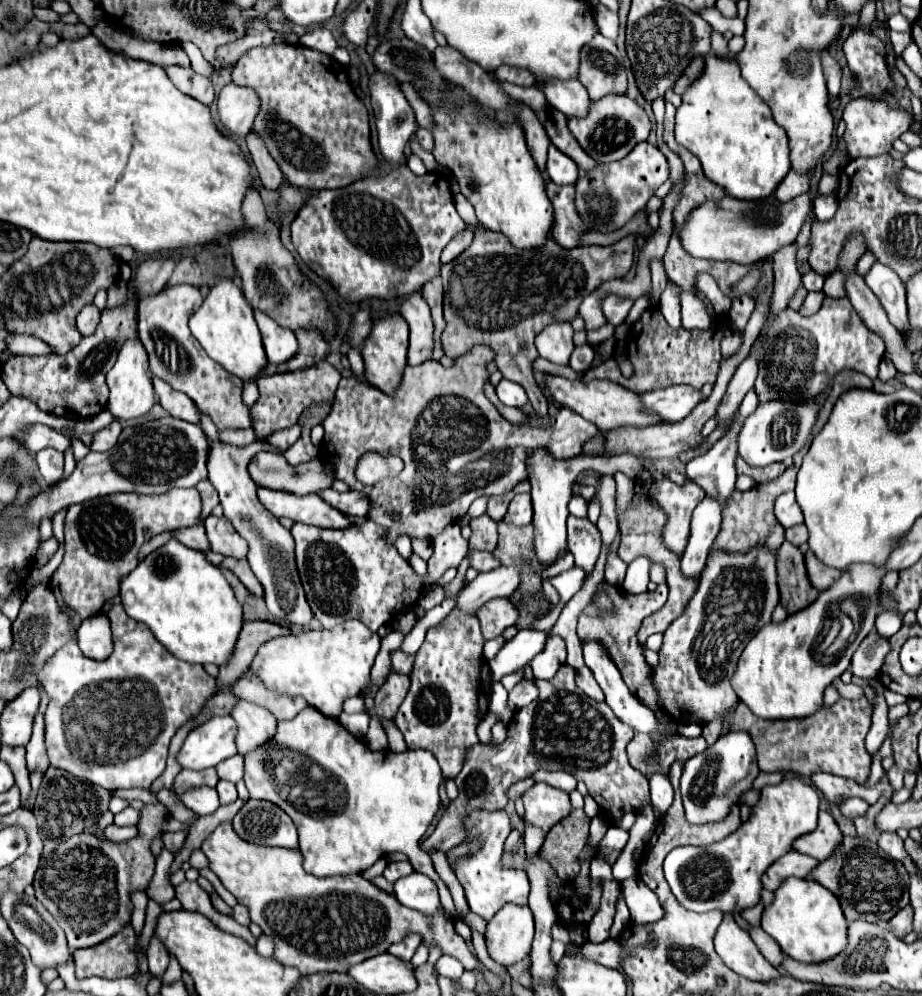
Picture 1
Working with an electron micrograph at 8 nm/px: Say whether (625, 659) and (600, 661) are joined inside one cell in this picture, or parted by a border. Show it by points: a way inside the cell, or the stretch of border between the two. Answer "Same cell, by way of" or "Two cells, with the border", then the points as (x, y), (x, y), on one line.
Two cells, with the border (581, 639), (597, 640), (600, 644), (603, 644), (604, 648), (608, 650), (611, 659), (616, 663), (629, 691), (644, 706), (655, 711)

